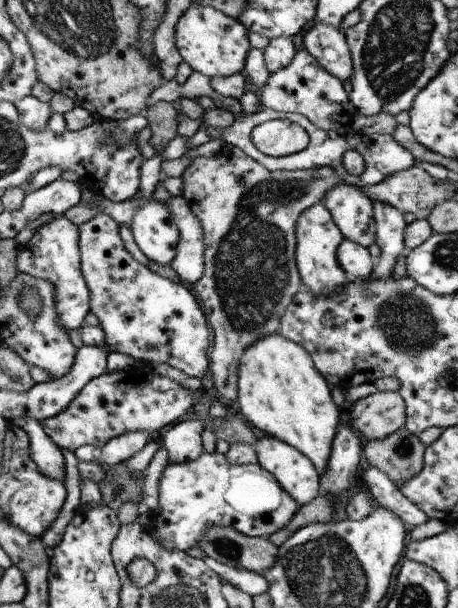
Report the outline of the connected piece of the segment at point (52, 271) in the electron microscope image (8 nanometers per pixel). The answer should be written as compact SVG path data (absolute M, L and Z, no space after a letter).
M58 215L50 222L42 224L35 230L34 236L26 244L19 246L16 258L17 272L24 272L52 284L54 292L54 310L58 316L58 324L70 332L80 329L85 324L85 316L89 313L88 282L81 272L80 233L78 226L68 220L64 215Z

